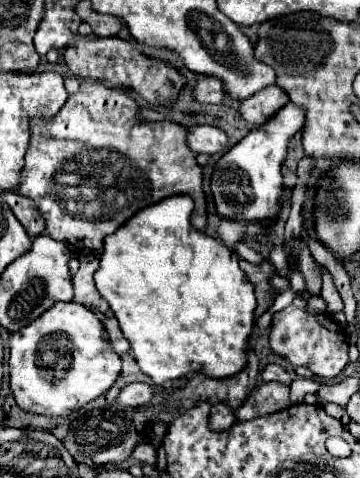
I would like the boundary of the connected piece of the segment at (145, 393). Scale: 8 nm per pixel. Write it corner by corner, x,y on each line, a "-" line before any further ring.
131,383
127,387
121,389
117,401
123,407
141,407
145,403
149,403
149,399
153,397
153,387
147,383

